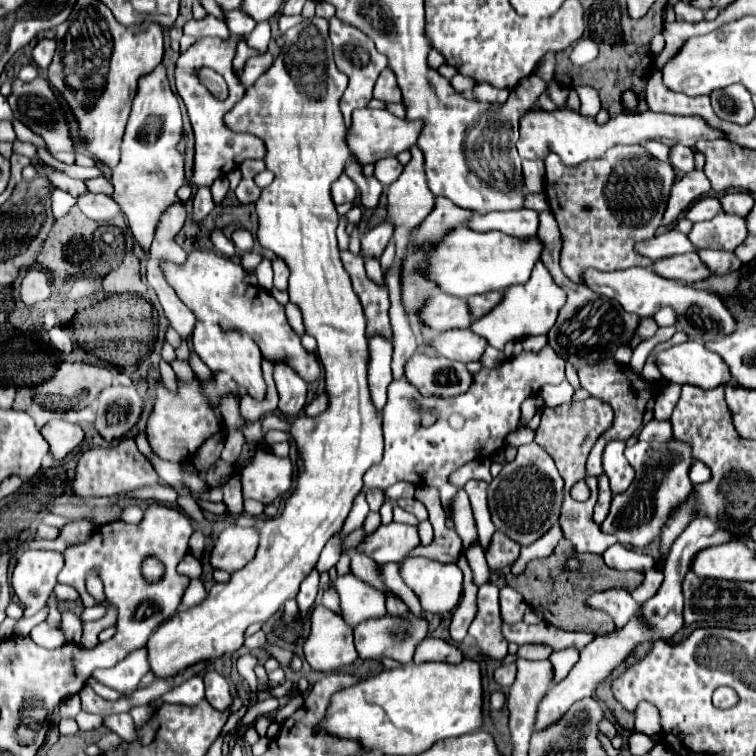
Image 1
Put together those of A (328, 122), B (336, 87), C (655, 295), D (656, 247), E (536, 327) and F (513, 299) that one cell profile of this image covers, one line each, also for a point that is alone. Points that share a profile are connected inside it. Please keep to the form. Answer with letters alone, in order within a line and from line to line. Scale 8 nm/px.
A B
C
D
E F

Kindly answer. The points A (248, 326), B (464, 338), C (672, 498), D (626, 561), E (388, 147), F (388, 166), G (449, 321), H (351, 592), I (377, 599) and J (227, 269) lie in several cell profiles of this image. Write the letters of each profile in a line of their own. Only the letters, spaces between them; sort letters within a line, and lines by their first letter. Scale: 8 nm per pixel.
A J
B
C
D
E
F
G
H I

